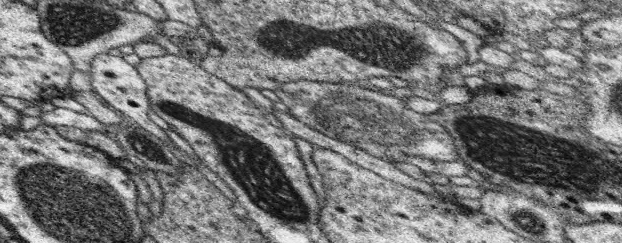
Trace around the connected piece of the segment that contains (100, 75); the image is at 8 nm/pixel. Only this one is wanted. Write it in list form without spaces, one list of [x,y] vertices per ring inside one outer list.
[[[110,52],[100,53],[94,57],[92,64],[90,64],[89,76],[92,90],[98,94],[104,103],[125,116],[129,123],[141,126],[154,136],[164,140],[166,145],[174,147],[174,143],[164,131],[161,123],[151,114],[152,107],[150,107],[150,101],[148,100],[148,87],[136,67],[126,62],[122,56],[114,56]]]

